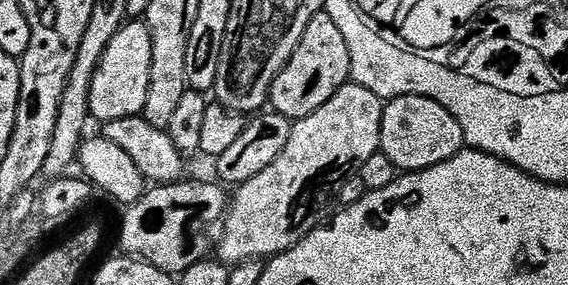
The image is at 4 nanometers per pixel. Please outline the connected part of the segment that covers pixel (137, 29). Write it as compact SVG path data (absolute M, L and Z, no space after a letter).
M129 20L107 44L101 62L89 83L89 113L101 124L120 118L135 118L147 104L151 76L151 32L141 20Z

